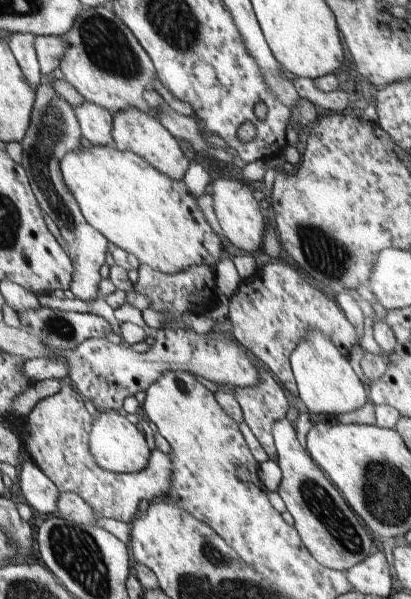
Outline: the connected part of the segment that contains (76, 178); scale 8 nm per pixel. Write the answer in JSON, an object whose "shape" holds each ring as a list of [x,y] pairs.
{"shape":[[[94,146],[90,149],[83,147],[82,151],[71,152],[63,157],[63,159],[61,159],[61,169],[64,182],[69,188],[69,191],[72,191],[72,194],[76,196],[77,203],[80,204],[80,207],[83,209],[85,219],[88,220],[94,228],[97,228],[97,231],[100,231],[105,236],[105,239],[109,240],[109,243],[113,243],[114,246],[120,247],[123,251],[137,256],[141,264],[148,265],[164,274],[176,274],[177,272],[184,272],[186,269],[195,266],[211,266],[215,268],[215,264],[223,259],[221,255],[223,247],[221,247],[221,241],[219,241],[217,233],[215,233],[215,231],[211,229],[211,225],[207,223],[205,215],[201,212],[201,209],[199,209],[197,198],[189,192],[183,180],[171,179],[135,152],[122,152],[111,146]]]}

